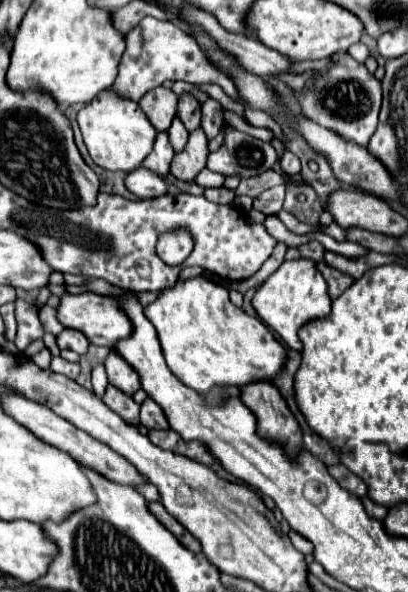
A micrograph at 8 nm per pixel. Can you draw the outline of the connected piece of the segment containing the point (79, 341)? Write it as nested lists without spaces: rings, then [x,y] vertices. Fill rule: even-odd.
[[[64,330],[64,332],[56,338],[56,344],[58,344],[60,350],[70,348],[70,350],[74,350],[74,352],[78,352],[78,354],[86,354],[86,350],[88,350],[88,346],[90,346],[88,338],[84,338],[84,334],[80,334],[78,330]]]

